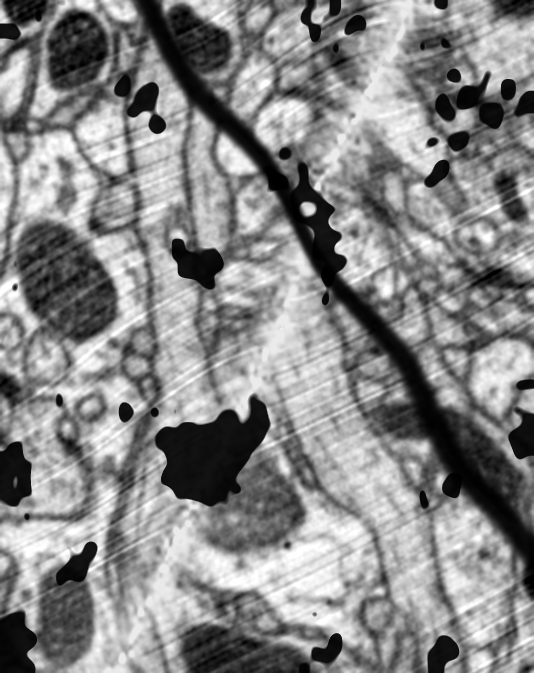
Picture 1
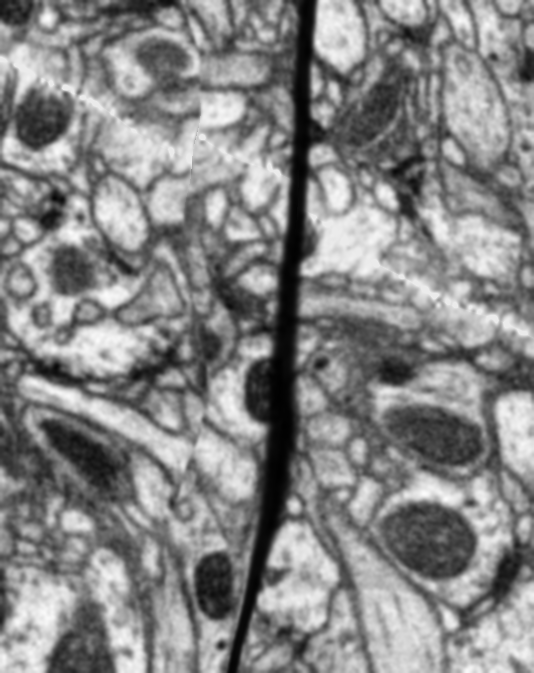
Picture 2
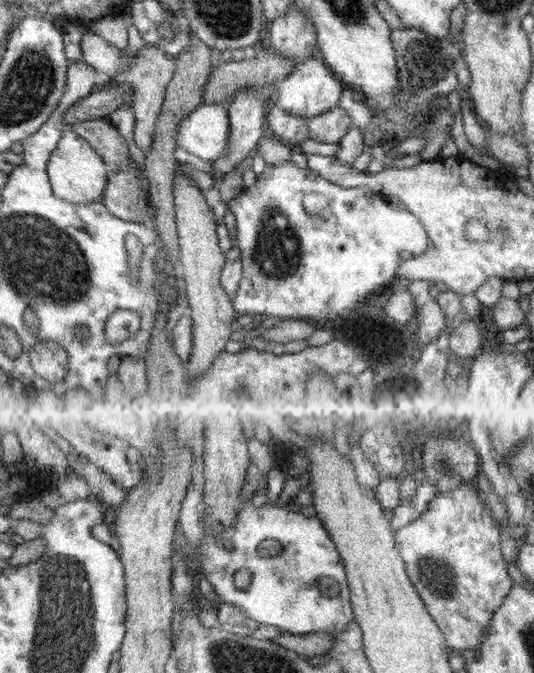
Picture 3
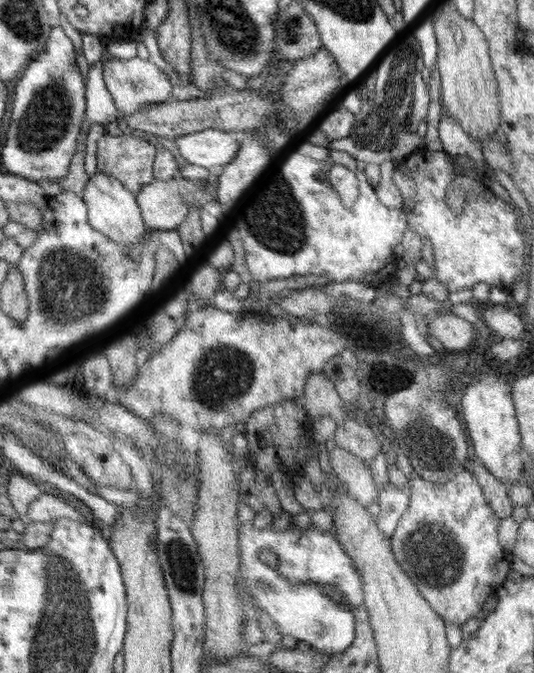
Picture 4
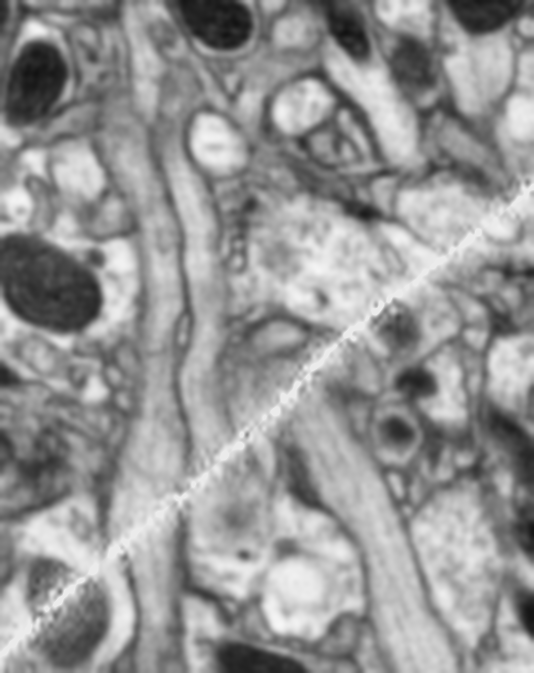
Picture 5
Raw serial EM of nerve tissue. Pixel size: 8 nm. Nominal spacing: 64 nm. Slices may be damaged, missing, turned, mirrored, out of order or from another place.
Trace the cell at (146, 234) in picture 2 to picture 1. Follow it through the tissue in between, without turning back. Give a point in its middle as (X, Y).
(101, 131)

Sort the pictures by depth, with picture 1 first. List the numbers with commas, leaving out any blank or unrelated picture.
1, 5, 3, 4, 2

